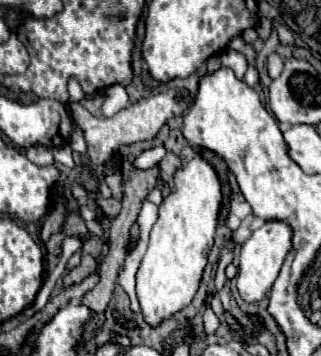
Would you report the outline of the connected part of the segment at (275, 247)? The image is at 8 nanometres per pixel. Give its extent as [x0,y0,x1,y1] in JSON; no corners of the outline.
[237,221,291,301]

